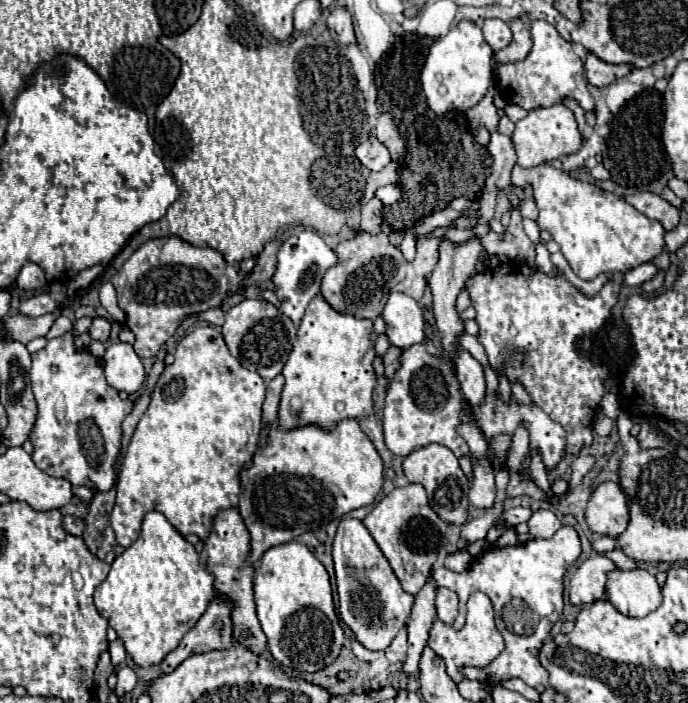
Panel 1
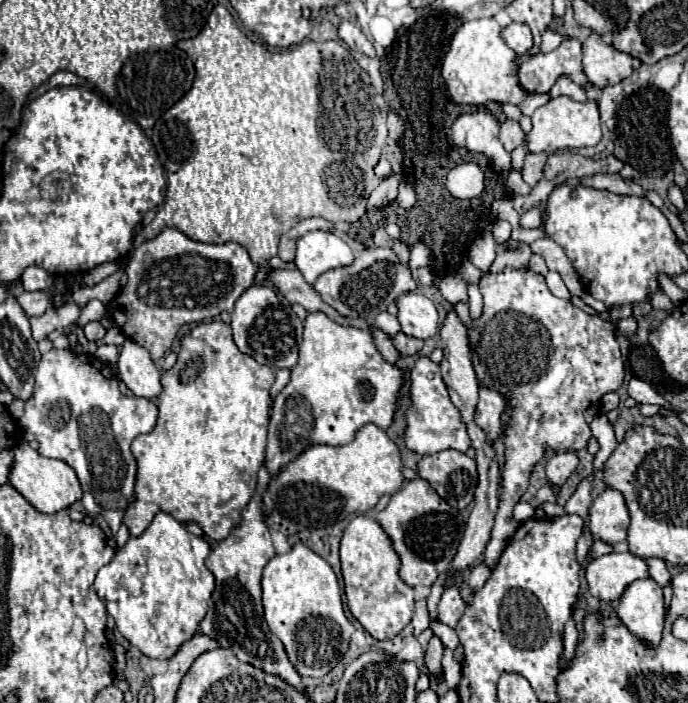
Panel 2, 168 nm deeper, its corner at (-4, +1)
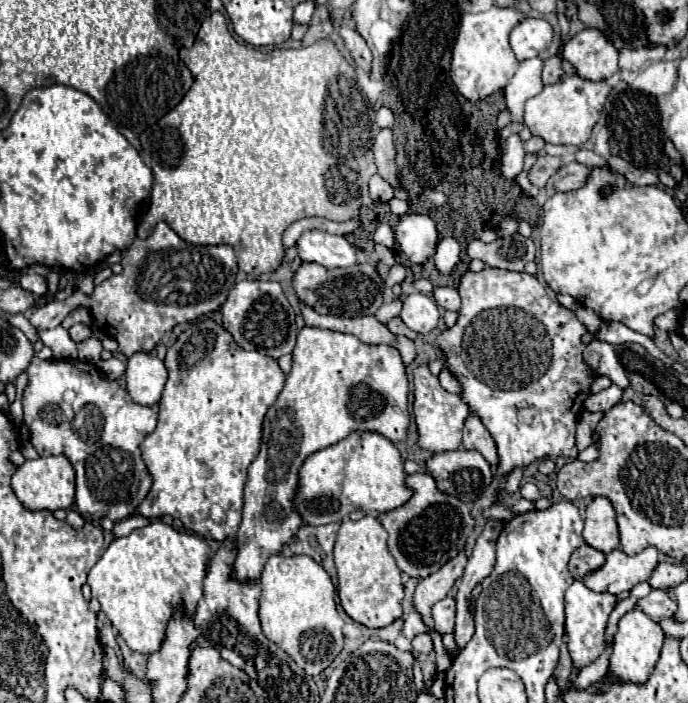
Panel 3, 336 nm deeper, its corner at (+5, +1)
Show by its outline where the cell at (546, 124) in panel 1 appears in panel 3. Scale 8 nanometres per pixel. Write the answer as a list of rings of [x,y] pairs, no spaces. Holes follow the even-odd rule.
[[[564,75],[560,81],[552,85],[544,85],[544,89],[526,101],[524,125],[532,131],[532,135],[542,137],[546,143],[554,145],[582,145],[590,139],[592,127],[600,119],[604,109],[604,101],[612,85],[606,81],[588,81],[578,75]]]

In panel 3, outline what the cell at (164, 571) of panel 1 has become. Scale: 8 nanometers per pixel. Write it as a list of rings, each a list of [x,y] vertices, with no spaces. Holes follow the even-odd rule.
[[[152,521],[144,529],[134,529],[126,537],[116,537],[88,573],[88,585],[128,647],[150,655],[160,649],[166,625],[178,603],[186,601],[190,613],[198,605],[208,563],[210,547],[204,537],[180,533],[162,521]]]

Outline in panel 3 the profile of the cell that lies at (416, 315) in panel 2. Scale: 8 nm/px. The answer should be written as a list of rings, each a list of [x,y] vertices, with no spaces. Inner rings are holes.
[[[412,293],[404,301],[404,309],[400,317],[412,331],[426,335],[432,329],[436,329],[440,313],[438,313],[438,305],[434,299],[430,299],[424,293]]]

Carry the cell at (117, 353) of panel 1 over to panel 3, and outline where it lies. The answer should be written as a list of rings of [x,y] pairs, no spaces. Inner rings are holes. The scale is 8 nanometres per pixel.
[[[134,353],[126,365],[126,389],[134,403],[154,407],[164,391],[168,371],[164,361],[150,353]]]

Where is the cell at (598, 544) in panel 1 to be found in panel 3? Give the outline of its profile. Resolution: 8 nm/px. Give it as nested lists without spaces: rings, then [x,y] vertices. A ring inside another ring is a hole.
[[[582,545],[582,547],[578,547],[572,553],[568,567],[570,567],[572,577],[578,579],[578,581],[582,581],[586,575],[590,575],[592,571],[600,569],[604,565],[604,561],[606,561],[606,555],[602,551],[594,549],[590,545]]]

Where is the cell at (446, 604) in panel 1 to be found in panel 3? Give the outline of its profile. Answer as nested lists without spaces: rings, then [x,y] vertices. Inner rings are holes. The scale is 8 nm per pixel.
[[[452,595],[444,597],[442,601],[438,601],[438,603],[432,607],[436,631],[438,631],[440,635],[454,631],[454,613],[456,613],[456,603],[454,603],[454,597],[452,597]]]

